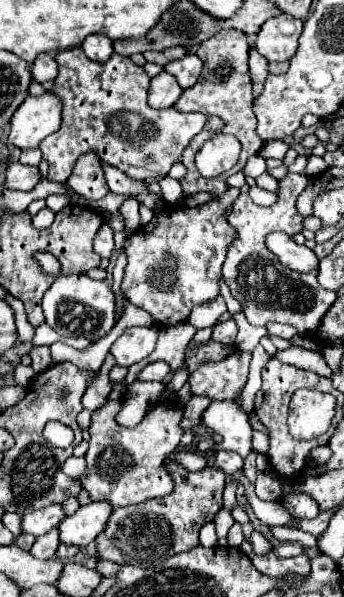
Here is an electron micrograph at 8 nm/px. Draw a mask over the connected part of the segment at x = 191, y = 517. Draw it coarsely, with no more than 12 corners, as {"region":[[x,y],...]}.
{"region":[[212,465],[164,469],[172,493],[112,509],[100,559],[156,567],[222,509]]}

